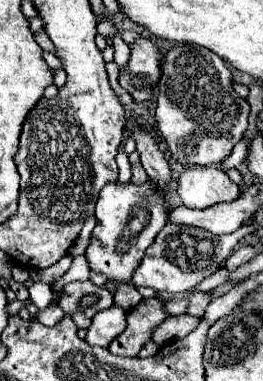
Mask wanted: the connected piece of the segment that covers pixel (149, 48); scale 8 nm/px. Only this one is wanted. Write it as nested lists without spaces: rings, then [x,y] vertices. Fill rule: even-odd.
[[[139,38],[131,48],[131,58],[125,68],[121,68],[119,84],[125,88],[135,102],[145,102],[151,98],[153,88],[159,82],[161,66],[159,66],[159,50],[147,38]]]

